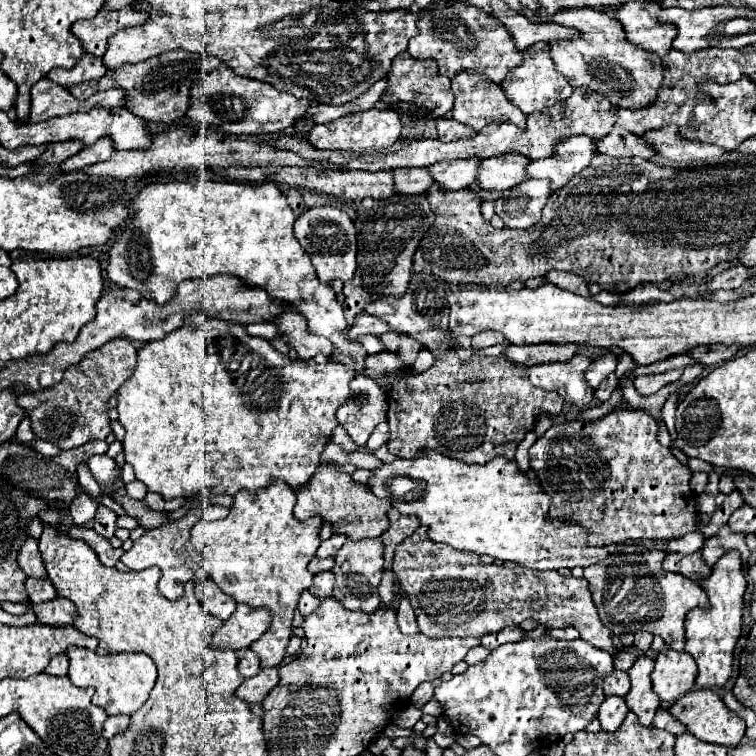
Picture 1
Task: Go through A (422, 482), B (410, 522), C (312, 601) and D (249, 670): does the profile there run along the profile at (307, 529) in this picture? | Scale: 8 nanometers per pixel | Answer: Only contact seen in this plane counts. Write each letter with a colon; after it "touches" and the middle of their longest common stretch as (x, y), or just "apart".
A: apart
B: apart
C: touches (299, 597)
D: touches (257, 656)

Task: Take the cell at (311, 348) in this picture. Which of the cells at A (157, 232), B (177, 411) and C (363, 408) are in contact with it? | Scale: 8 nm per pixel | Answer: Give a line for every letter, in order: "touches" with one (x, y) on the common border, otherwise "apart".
A: touches (307, 325)
B: touches (315, 355)
C: apart

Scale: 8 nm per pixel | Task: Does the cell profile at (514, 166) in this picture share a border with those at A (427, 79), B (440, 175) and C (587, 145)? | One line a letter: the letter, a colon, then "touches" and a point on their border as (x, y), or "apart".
A: apart
B: touches (477, 170)
C: touches (526, 168)

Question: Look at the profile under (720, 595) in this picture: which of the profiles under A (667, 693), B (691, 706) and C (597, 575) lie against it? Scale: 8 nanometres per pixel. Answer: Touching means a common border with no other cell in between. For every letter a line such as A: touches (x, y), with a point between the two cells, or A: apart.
A: touches (696, 665)
B: touches (706, 688)
C: touches (693, 609)

